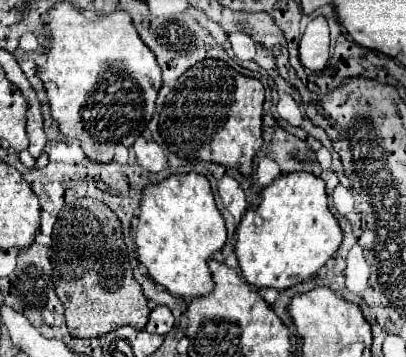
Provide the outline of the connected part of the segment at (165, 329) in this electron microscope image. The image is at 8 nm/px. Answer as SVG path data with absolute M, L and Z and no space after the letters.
M158 305L150 311L150 319L148 319L148 325L146 325L146 331L148 333L156 333L156 335L166 335L170 333L174 327L174 317L172 317L172 311L164 305Z

